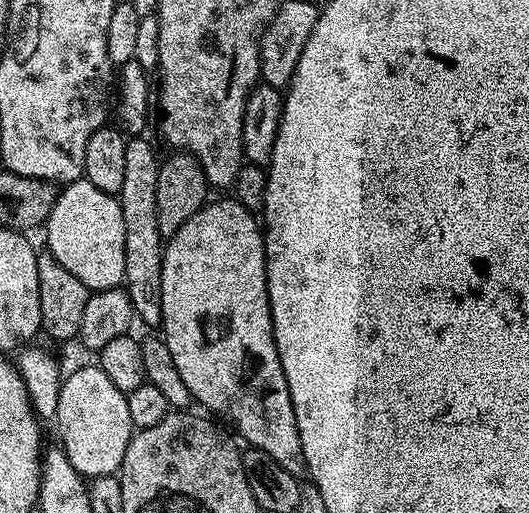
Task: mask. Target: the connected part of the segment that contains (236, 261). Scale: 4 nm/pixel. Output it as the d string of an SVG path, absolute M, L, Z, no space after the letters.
M237 199L218 200L207 202L202 208L176 230L174 236L165 241L164 251L162 253L162 323L160 325L161 335L164 337L168 350L172 350L172 362L176 362L176 374L184 378L184 386L188 386L191 397L198 400L207 408L207 413L215 417L223 416L240 435L247 441L249 447L264 450L284 470L288 470L292 475L301 477L306 472L306 463L304 462L304 450L300 446L300 430L296 426L296 414L292 410L292 398L288 394L288 382L284 378L284 370L280 366L280 354L276 350L274 341L274 327L272 326L272 314L270 313L270 299L268 298L268 286L266 285L266 241L264 239L263 229L256 221L255 213L238 203Z

